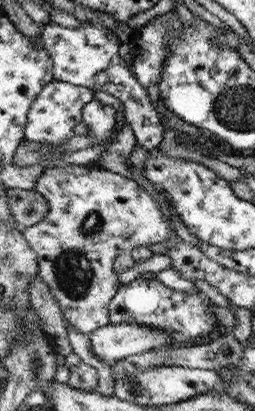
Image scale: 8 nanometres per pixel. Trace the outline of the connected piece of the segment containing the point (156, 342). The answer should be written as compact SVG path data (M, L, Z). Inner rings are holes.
M128 322L110 323L88 336L92 354L110 365L129 355L161 348L172 340L164 329Z

